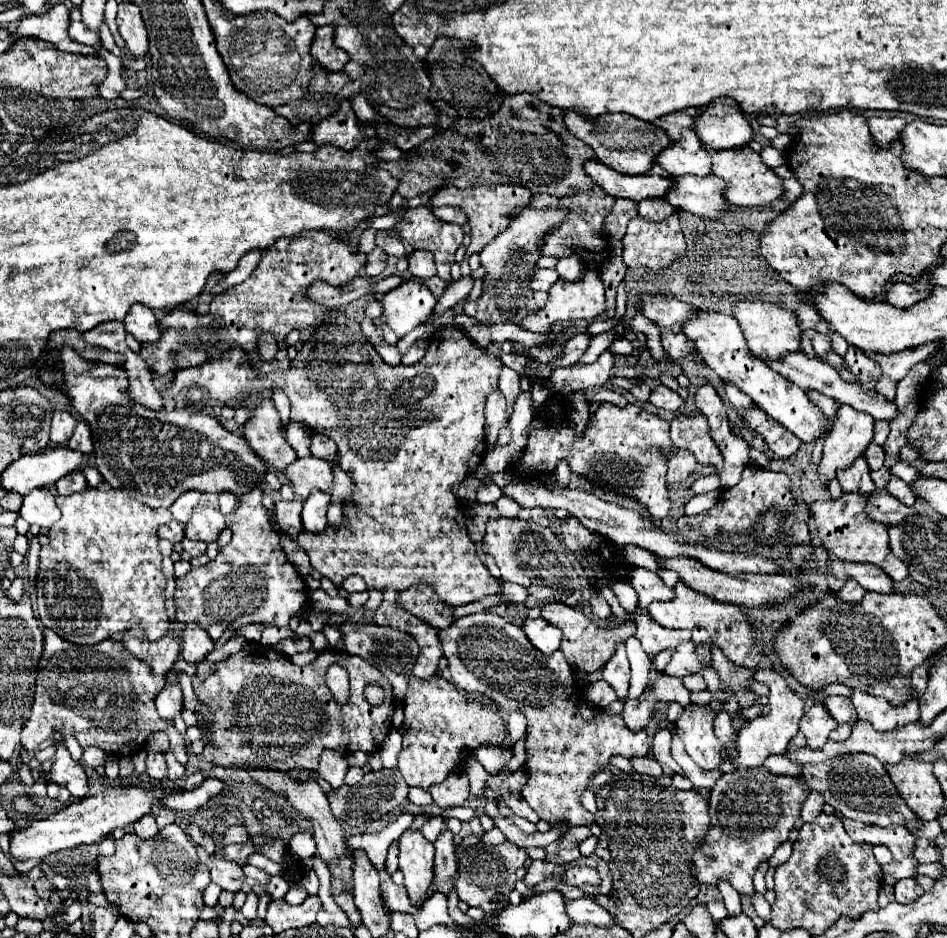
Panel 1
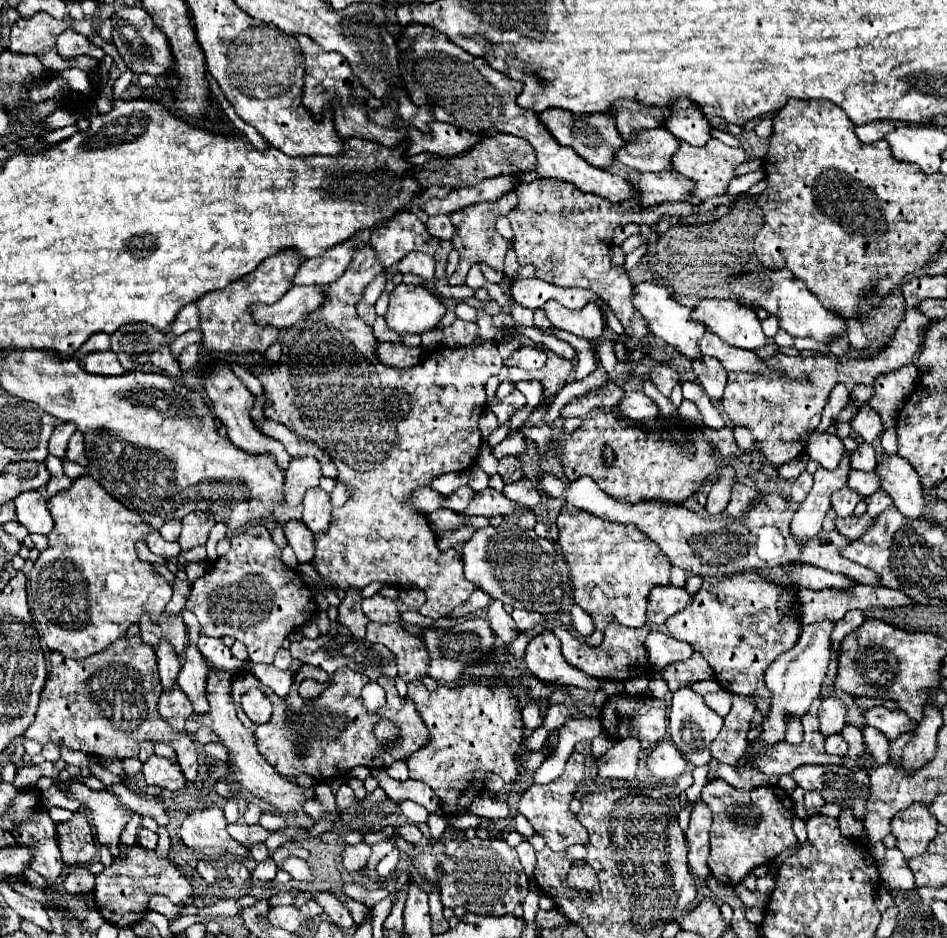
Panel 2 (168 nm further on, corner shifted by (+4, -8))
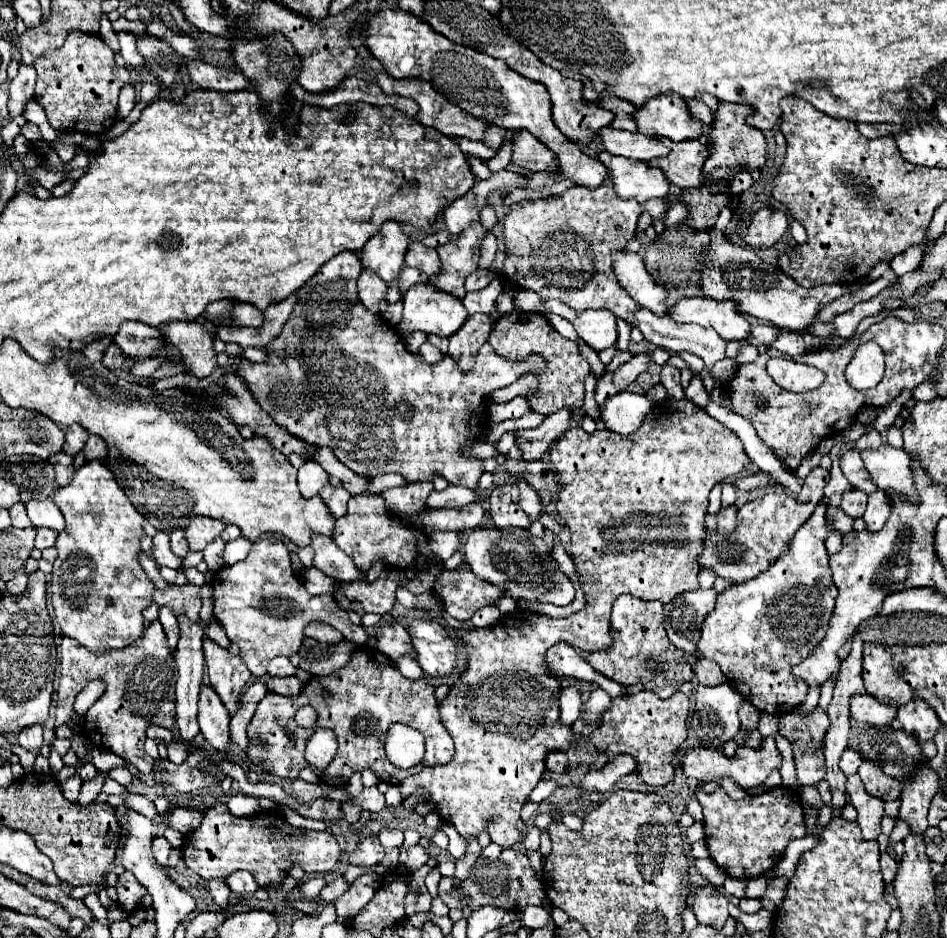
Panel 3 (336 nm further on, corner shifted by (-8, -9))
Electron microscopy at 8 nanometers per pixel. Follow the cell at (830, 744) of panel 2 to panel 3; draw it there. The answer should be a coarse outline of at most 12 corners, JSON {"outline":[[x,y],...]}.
{"outline":[[847,747],[839,759],[845,775],[857,773],[861,755]]}

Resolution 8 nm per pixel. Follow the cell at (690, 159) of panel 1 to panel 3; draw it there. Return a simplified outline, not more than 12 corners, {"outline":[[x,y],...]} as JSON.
{"outline":[[605,127],[611,155],[653,161],[669,151],[657,137]]}

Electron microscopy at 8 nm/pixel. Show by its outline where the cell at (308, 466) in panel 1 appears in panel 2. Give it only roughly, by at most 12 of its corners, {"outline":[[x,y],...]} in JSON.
{"outline":[[293,458],[285,472],[285,502],[299,506],[319,486],[321,464]]}

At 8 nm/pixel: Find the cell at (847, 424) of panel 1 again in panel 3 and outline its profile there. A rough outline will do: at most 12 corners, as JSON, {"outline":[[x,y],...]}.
{"outline":[[821,501],[767,571],[719,593],[697,651],[765,713],[809,687],[835,583]]}

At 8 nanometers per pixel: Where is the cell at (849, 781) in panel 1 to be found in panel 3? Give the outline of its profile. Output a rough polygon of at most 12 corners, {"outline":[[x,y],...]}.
{"outline":[[819,707],[805,719],[781,715],[779,733],[791,739],[797,785],[825,779],[821,741],[829,717]]}

